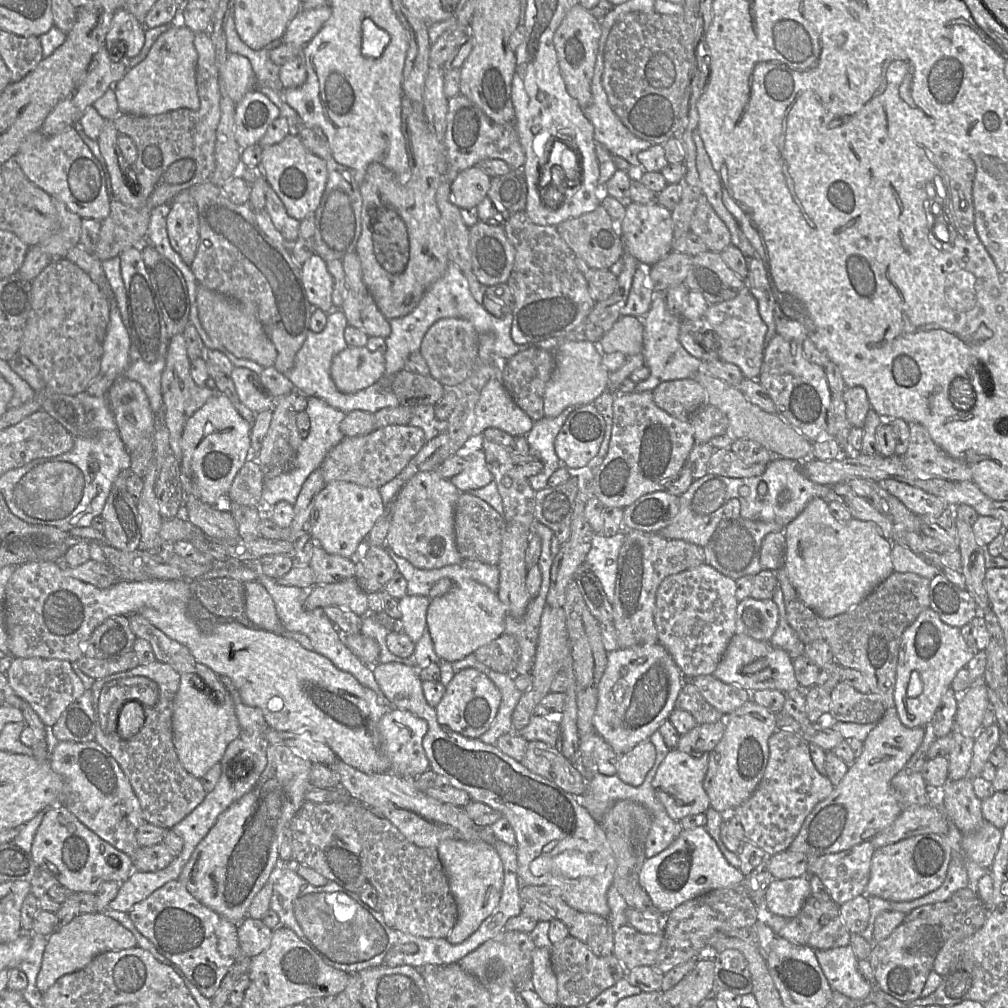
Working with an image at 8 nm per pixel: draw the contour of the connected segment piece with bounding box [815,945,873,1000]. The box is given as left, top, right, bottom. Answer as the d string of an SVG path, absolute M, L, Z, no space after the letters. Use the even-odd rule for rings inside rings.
M850 945L815 950L821 969L833 991L854 1000L864 1000L873 990L858 969L859 959Z

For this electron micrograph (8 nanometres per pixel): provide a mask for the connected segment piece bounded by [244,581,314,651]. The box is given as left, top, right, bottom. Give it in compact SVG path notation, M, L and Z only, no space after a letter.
M257 581L244 583L245 615L256 627L294 639L306 650L314 651L310 639L300 632L287 631L280 621L274 601L267 590Z

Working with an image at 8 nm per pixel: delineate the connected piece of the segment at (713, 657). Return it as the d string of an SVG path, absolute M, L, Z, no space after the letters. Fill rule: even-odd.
M707 563L666 577L658 587L654 622L660 643L672 657L683 676L695 678L713 674L735 633L736 598L735 580L726 577Z

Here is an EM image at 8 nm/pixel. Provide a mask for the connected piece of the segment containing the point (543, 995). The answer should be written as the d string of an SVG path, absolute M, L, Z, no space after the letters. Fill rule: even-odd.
M536 947L532 952L531 963L533 990L549 1007L558 1006L557 980L552 968L550 950Z

